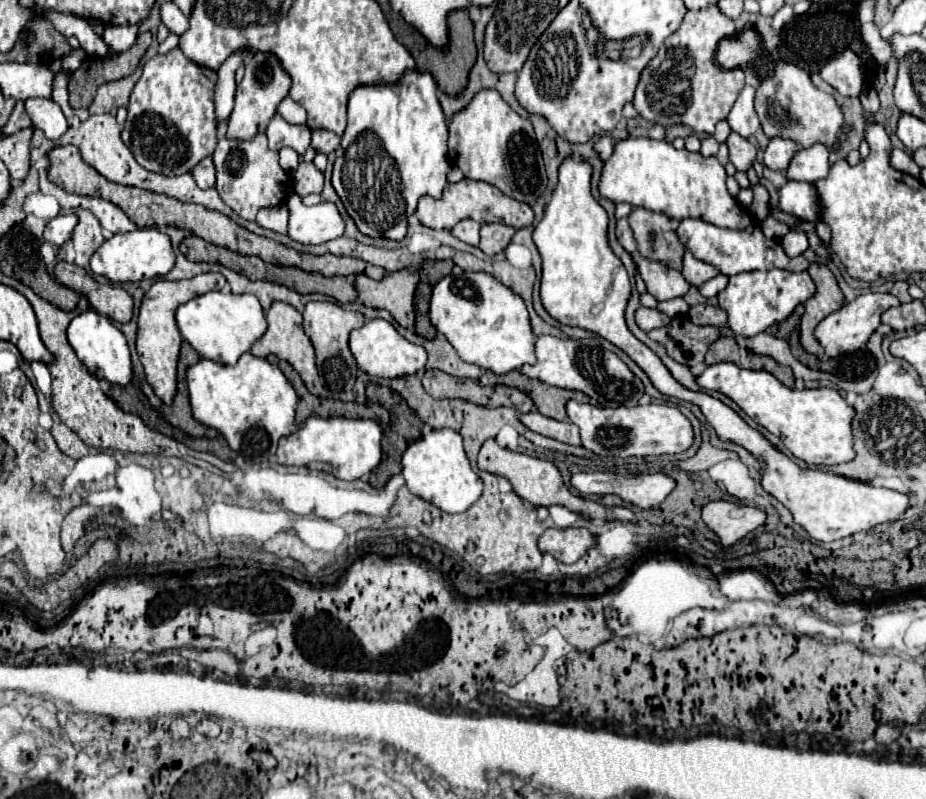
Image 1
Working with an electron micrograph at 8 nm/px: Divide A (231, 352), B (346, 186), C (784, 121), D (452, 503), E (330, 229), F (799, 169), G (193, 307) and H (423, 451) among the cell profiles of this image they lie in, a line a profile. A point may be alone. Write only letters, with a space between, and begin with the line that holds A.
A G
B
C
D H
E
F

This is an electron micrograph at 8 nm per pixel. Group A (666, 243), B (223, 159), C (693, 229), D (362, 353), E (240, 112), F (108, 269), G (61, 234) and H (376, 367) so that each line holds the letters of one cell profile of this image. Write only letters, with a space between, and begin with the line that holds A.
A
B
C
D H
E
F
G

